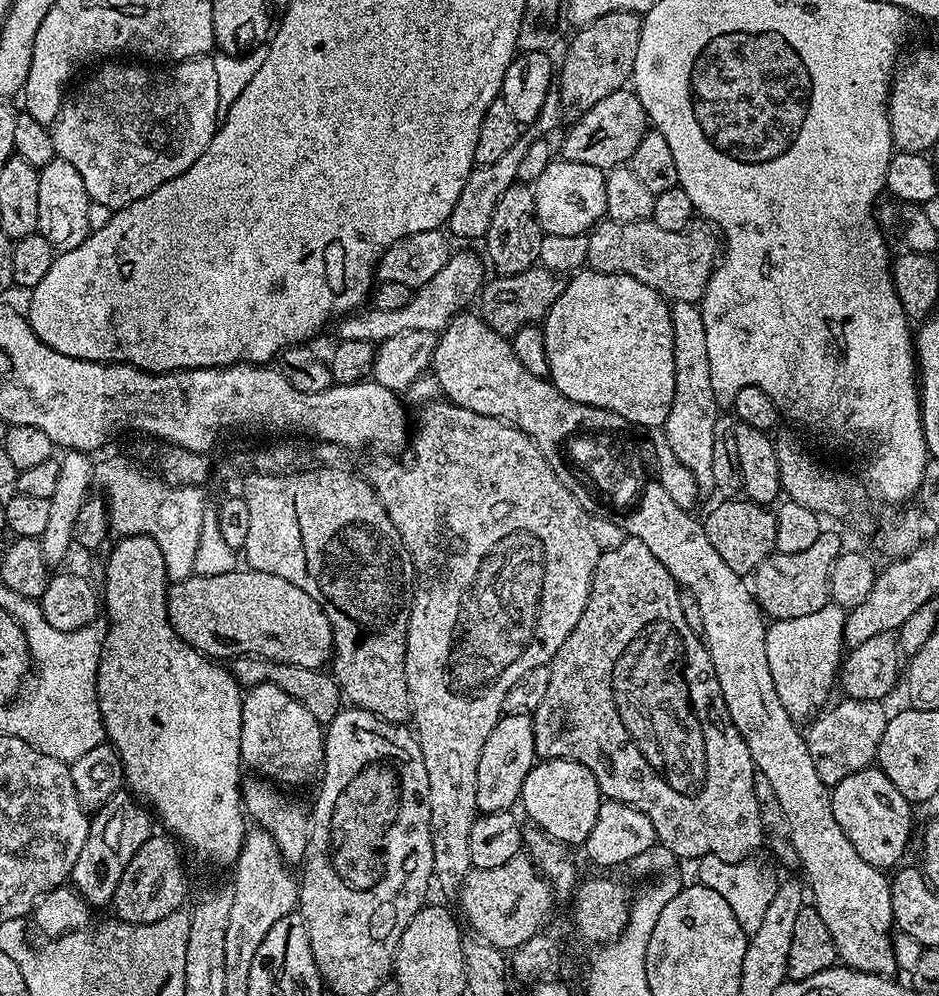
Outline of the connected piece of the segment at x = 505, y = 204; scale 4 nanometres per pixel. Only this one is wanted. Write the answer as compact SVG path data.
M515 182L498 198L494 216L490 219L486 235L488 242L487 263L496 276L522 274L522 270L533 267L539 261L542 238L546 234L540 229L536 217L536 194L527 184Z

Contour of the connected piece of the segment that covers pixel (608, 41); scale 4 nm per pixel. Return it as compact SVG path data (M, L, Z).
M614 11L576 30L556 76L556 91L565 121L580 120L582 114L586 114L595 102L602 101L607 95L629 83L637 57L642 24L637 13Z

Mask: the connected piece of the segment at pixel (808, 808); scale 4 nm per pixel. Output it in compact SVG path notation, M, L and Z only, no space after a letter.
M648 488L640 512L628 520L624 534L647 546L650 554L666 566L677 585L694 594L698 601L704 647L708 649L710 662L714 662L714 674L718 674L726 710L746 742L757 772L766 774L770 786L774 786L774 794L778 794L782 810L786 810L786 822L790 822L790 838L800 859L800 868L808 875L806 888L811 903L818 914L822 914L826 930L830 930L839 963L859 972L895 977L898 969L892 945L894 925L889 877L859 856L834 819L832 793L829 785L818 778L818 770L814 770L814 758L810 758L805 733L796 729L799 728L797 721L778 698L766 652L766 620L749 581L722 562L710 538L706 538L703 523L692 515L689 509L678 506L664 488Z

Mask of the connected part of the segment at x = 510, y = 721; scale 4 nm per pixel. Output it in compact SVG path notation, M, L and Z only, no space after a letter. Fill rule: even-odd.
M508 712L501 715L500 721L490 730L490 738L482 745L482 758L478 758L478 794L476 811L507 812L520 798L520 791L526 782L526 774L537 763L534 746L534 726L527 712Z

